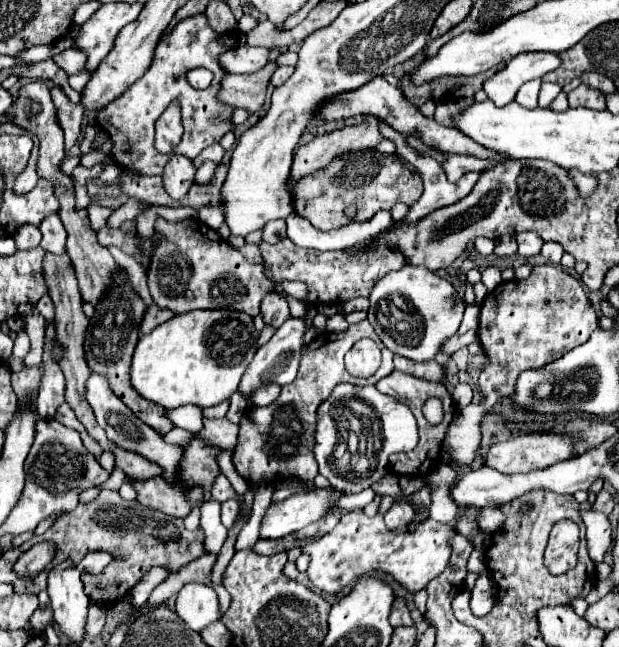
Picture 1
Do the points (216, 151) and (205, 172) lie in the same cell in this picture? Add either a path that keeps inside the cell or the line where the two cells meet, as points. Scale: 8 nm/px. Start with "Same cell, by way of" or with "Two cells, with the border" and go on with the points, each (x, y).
Two cells, with the border (197, 169), (200, 168), (200, 166), (205, 161), (212, 161), (215, 162), (217, 165)

